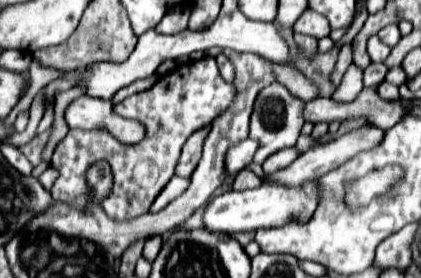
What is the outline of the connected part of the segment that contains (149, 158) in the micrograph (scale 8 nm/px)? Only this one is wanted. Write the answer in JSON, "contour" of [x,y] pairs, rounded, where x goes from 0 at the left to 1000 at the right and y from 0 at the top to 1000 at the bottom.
{"contour":[[[508,205],[451,219],[432,234],[428,255],[432,263],[423,263],[418,241],[361,320],[323,335],[276,378],[276,399],[290,421],[323,428],[347,450],[347,500],[337,500],[337,514],[290,522],[271,507],[261,478],[190,478],[190,464],[162,471],[124,558],[124,601],[143,615],[143,637],[119,687],[133,723],[157,723],[185,752],[200,752],[214,730],[219,694],[204,658],[204,615],[233,579],[257,579],[266,608],[266,687],[238,730],[247,766],[271,795],[309,795],[352,766],[371,701],[409,644],[437,507],[466,464],[499,450],[504,428],[527,406],[556,356],[556,313],[523,277]]]}

